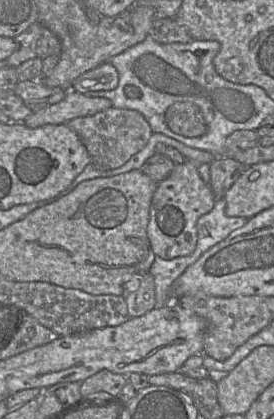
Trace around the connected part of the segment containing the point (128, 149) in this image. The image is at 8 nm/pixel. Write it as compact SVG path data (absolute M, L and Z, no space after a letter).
M110 107L94 115L78 117L66 123L81 139L87 149L91 164L100 170L112 170L124 165L149 142L153 132L138 111Z

